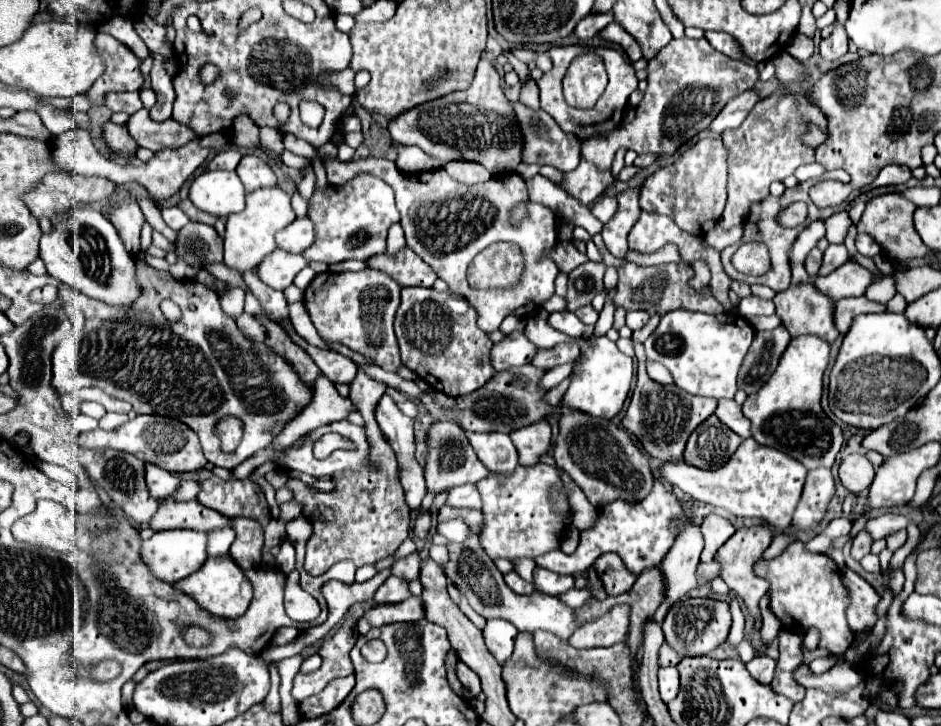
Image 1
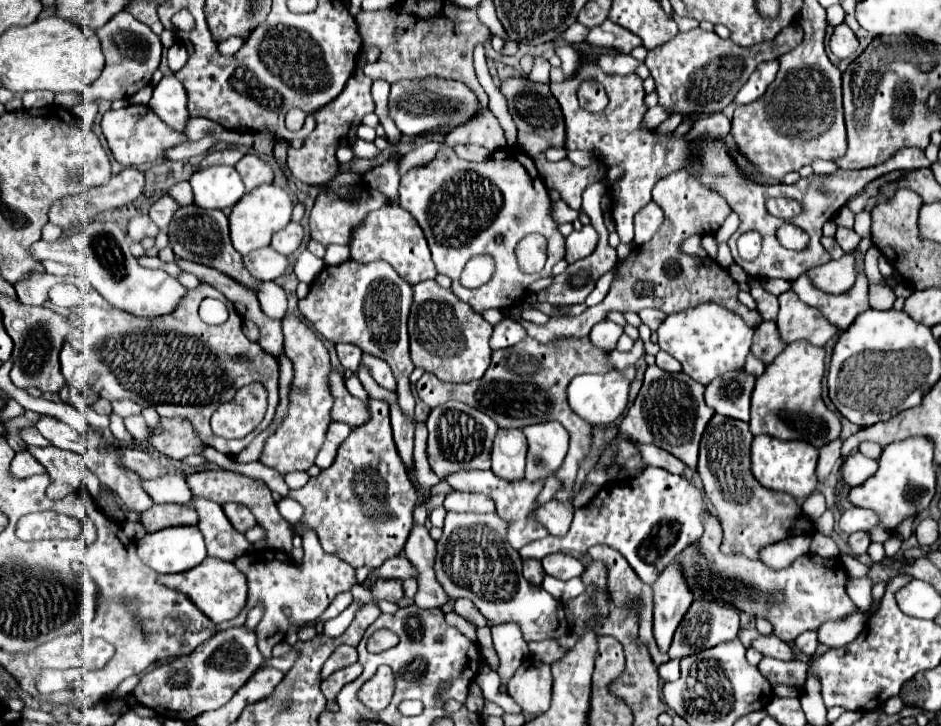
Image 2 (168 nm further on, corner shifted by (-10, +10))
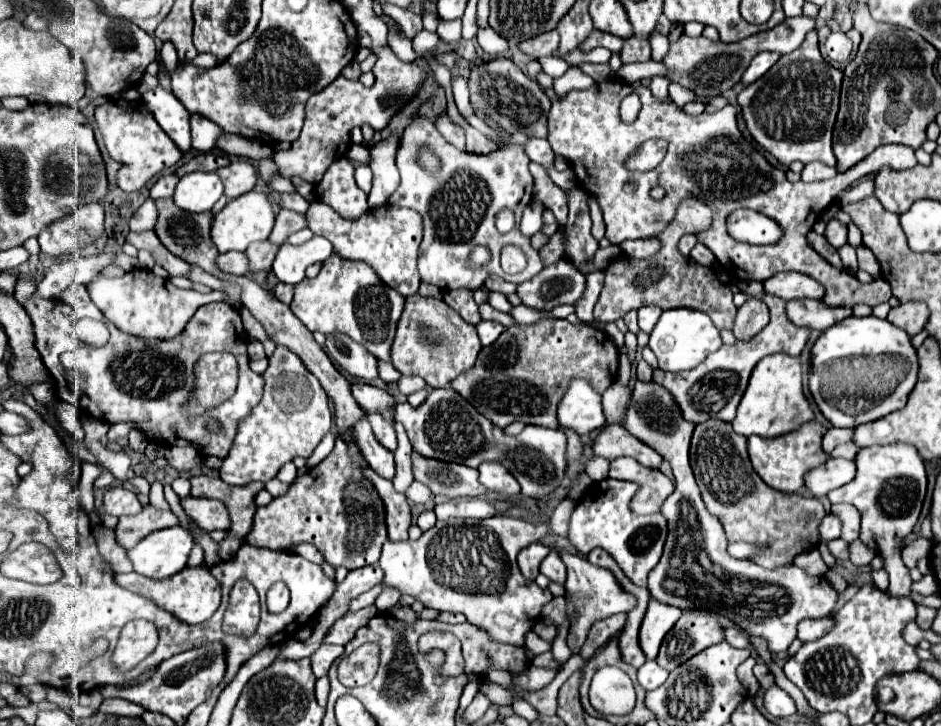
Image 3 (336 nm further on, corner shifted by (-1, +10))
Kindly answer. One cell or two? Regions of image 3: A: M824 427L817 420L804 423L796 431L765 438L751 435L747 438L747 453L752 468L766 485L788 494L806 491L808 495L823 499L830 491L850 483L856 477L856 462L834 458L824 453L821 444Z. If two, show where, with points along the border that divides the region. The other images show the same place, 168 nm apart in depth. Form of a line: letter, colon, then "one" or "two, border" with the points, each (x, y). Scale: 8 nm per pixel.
A: two, border (829, 458), (812, 468), (804, 476), (804, 490)

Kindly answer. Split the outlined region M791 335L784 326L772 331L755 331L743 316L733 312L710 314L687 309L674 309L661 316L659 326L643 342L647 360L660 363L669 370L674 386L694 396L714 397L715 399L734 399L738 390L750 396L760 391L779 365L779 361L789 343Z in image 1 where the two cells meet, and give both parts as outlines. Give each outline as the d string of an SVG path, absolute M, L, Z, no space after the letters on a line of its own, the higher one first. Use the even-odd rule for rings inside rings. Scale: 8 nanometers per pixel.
M674 309L661 316L659 326L643 342L647 360L669 370L674 386L694 396L734 399L737 377L756 331L743 316L733 312L710 314Z
M778 326L772 331L757 331L753 338L752 346L749 347L739 368L737 377L738 390L745 391L747 396L760 391L761 387L769 382L769 378L777 369L781 356L787 350L790 341L791 335L784 326Z

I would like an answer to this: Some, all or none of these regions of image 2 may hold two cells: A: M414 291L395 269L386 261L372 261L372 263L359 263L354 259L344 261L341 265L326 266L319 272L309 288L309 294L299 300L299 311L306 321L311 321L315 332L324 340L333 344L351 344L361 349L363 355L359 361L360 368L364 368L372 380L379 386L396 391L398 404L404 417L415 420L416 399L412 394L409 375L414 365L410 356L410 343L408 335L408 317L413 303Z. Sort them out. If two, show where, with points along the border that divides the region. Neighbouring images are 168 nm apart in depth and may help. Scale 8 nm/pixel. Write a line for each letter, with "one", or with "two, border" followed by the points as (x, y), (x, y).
A: two, border (363, 353), (368, 352), (378, 356), (390, 367), (396, 382), (396, 390)

